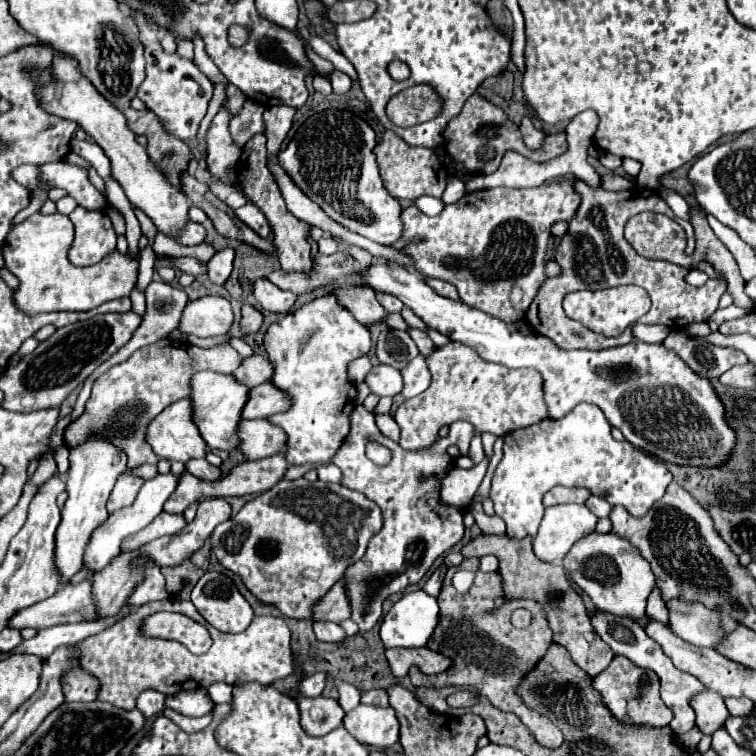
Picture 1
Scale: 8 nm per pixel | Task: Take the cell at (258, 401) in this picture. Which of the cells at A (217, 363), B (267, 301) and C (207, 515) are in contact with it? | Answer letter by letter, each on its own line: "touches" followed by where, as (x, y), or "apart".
A: apart
B: apart
C: apart

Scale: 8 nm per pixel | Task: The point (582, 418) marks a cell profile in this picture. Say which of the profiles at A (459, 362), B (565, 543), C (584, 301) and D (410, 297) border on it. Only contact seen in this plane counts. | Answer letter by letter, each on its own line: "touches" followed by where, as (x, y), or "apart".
A: touches (526, 426)
B: touches (540, 523)
C: apart
D: touches (586, 403)

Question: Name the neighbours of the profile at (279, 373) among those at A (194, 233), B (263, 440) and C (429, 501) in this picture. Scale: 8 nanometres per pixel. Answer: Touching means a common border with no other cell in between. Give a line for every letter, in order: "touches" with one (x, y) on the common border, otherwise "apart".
A: apart
B: touches (280, 429)
C: touches (346, 434)

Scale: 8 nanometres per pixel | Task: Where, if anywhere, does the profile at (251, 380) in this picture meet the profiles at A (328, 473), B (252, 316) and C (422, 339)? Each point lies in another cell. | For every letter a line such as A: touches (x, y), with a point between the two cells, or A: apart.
A: apart
B: apart
C: apart

